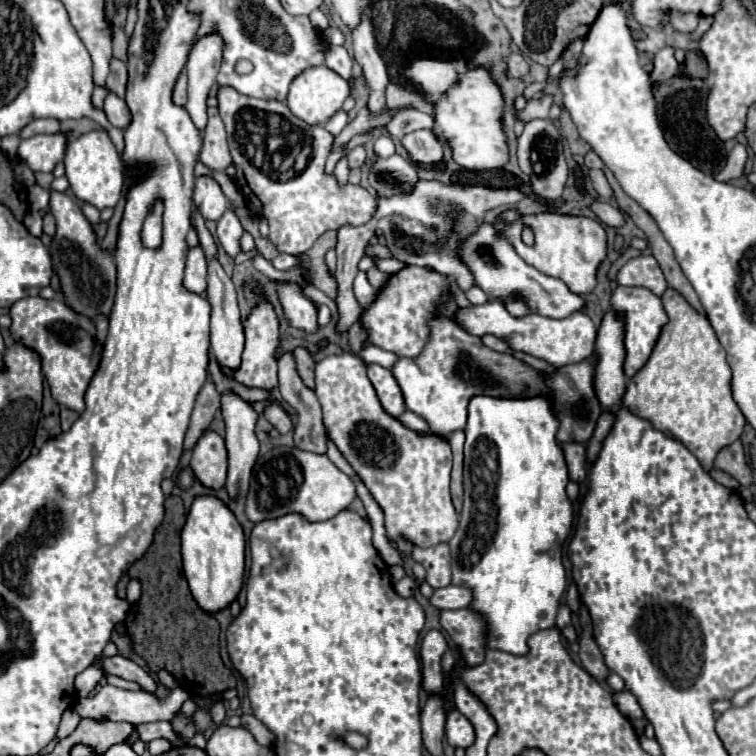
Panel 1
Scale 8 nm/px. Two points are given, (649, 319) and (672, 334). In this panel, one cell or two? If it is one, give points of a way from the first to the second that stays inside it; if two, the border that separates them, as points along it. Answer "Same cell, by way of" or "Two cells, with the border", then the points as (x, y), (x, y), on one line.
Two cells, with the border (628, 380), (634, 380), (635, 375), (646, 365), (664, 326), (668, 324), (669, 318), (668, 314), (666, 314), (662, 297)

